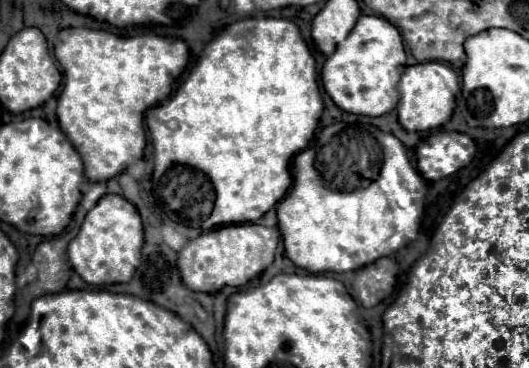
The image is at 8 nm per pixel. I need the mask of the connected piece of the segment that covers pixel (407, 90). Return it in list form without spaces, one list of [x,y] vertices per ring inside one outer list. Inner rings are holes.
[[[429,61],[407,67],[399,81],[399,93],[401,93],[401,99],[397,105],[399,123],[407,131],[429,131],[445,125],[455,109],[456,95],[459,91],[458,74],[449,65]]]

